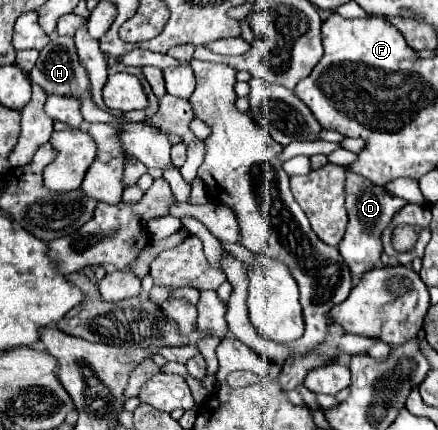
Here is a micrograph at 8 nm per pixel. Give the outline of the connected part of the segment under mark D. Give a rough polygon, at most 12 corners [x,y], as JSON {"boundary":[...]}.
{"boundary":[[346,168],[352,284],[380,262],[382,232],[406,200]]}

